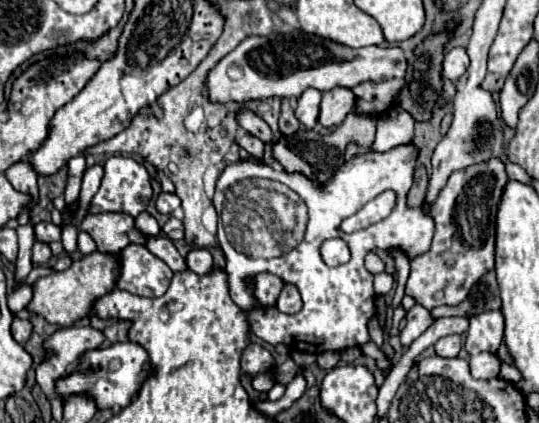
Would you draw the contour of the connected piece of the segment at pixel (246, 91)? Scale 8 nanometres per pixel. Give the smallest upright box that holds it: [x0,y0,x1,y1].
[208,30,406,102]

